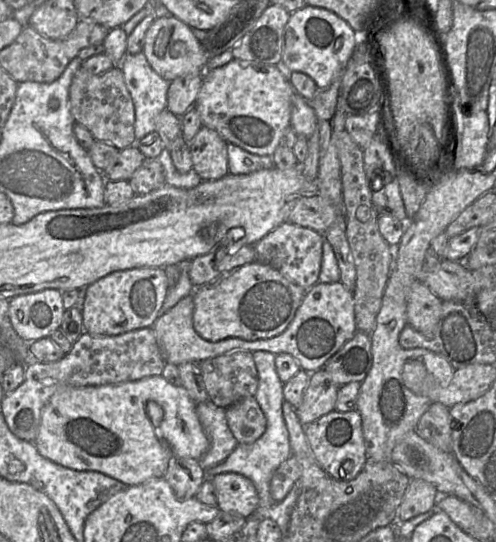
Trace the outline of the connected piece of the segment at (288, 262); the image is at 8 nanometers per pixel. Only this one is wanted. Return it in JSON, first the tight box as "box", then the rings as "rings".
{"box":[254,222,323,291],"rings":[[[285,222],[270,231],[254,245],[255,262],[270,266],[289,281],[307,291],[319,282],[323,240],[322,233]]]}

